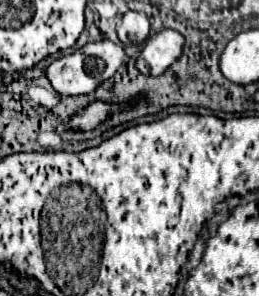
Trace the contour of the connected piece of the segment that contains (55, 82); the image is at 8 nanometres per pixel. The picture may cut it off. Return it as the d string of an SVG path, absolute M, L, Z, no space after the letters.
M102 40L102 42L88 42L86 46L78 48L76 52L62 56L58 60L54 60L48 68L46 68L46 78L50 80L52 88L58 94L66 94L66 96L78 96L78 94L90 94L96 90L96 86L100 86L104 80L108 80L122 64L124 60L124 48L120 44L114 44L110 40Z

